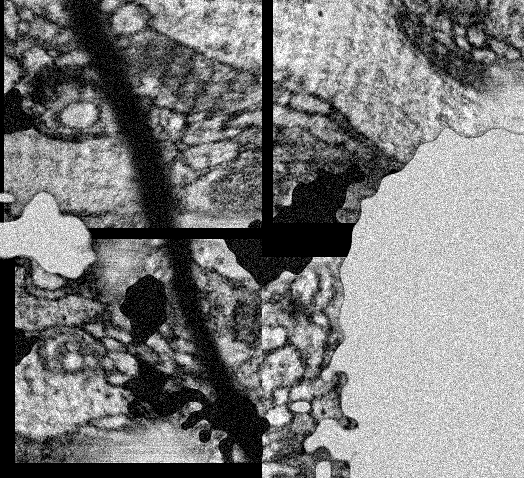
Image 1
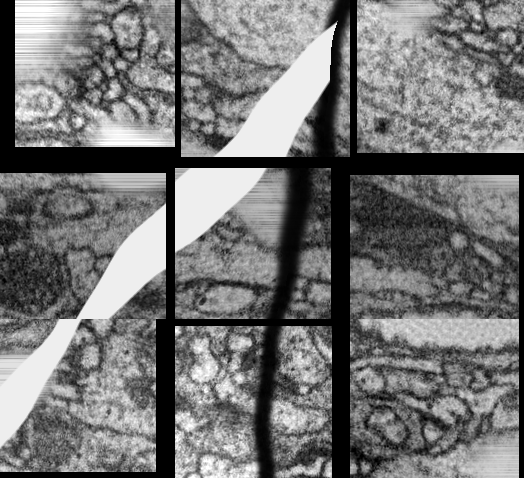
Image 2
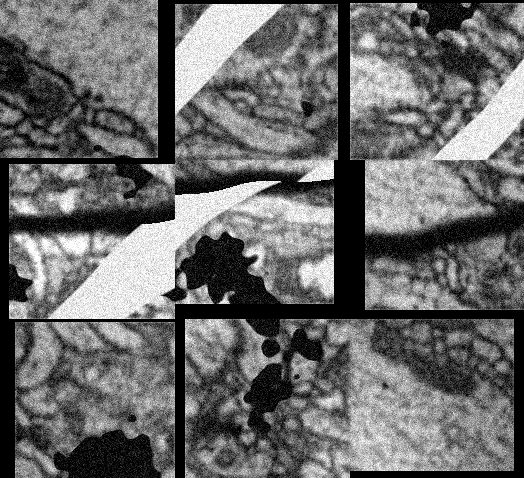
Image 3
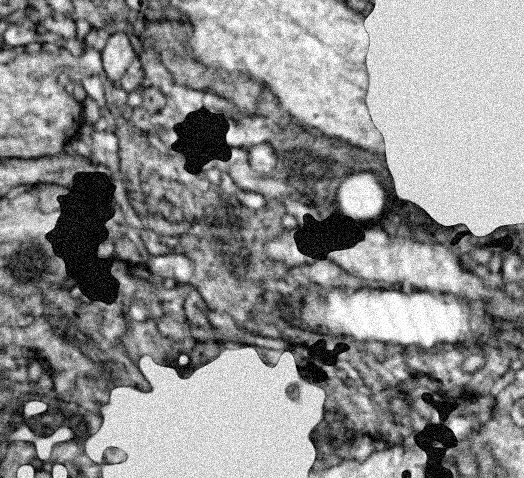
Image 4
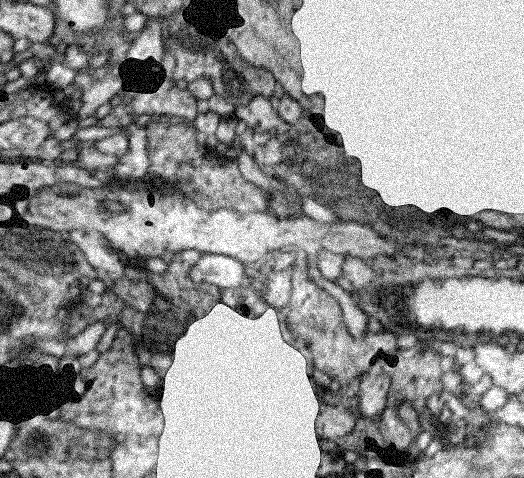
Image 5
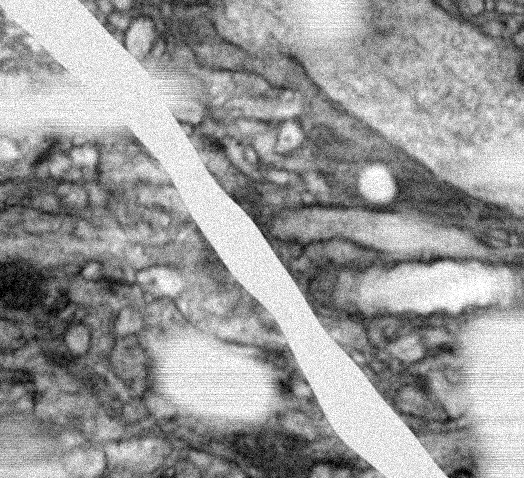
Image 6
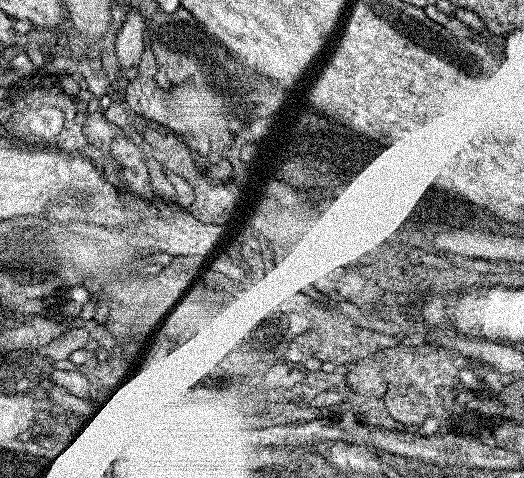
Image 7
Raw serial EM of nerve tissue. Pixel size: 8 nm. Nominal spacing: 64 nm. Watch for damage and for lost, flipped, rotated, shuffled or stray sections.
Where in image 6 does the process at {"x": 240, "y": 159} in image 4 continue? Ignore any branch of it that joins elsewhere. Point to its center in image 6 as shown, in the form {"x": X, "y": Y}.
{"x": 240, "y": 129}

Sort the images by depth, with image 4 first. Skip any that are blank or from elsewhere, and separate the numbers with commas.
4, 6, 2, 5, 7, 1, 3

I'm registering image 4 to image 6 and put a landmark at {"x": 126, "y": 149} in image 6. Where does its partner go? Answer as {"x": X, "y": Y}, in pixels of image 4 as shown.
{"x": 140, "y": 140}

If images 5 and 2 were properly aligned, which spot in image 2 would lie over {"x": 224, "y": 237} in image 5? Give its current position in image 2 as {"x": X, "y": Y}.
{"x": 248, "y": 267}

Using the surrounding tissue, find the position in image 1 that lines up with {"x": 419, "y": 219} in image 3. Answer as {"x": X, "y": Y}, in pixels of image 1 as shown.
{"x": 104, "y": 191}

